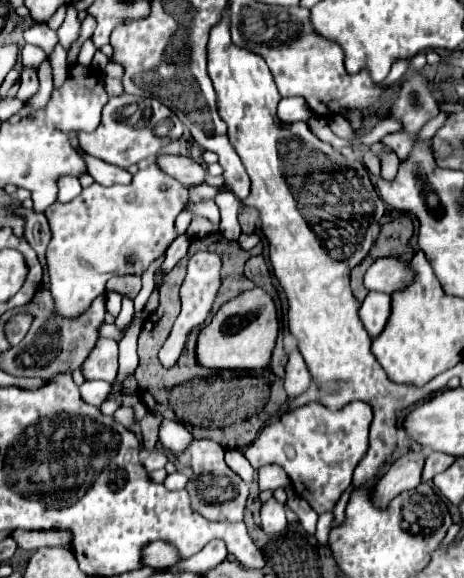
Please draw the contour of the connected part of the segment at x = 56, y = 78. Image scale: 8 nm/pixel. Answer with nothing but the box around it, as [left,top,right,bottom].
[49,43,68,88]

